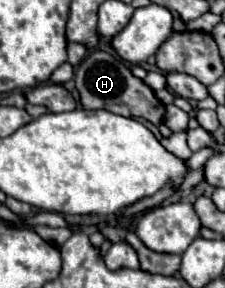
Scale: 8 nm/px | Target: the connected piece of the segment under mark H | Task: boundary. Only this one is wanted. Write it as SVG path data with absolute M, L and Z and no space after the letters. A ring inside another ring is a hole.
M102 49L90 51L88 57L84 57L82 63L78 65L74 79L84 109L106 109L124 117L144 117L154 125L162 123L164 105L158 101L154 91L142 79L132 75L128 63L120 59L116 53L108 53Z

